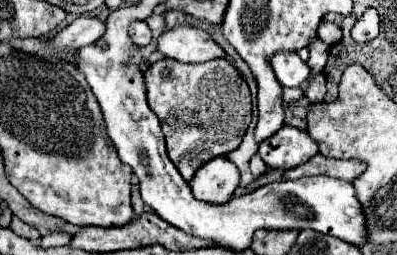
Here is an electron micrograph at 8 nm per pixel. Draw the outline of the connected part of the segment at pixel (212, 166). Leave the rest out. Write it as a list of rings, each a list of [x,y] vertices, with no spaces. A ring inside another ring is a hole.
[[[215,157],[205,163],[189,183],[193,195],[207,203],[225,203],[239,187],[239,169],[225,157]]]

